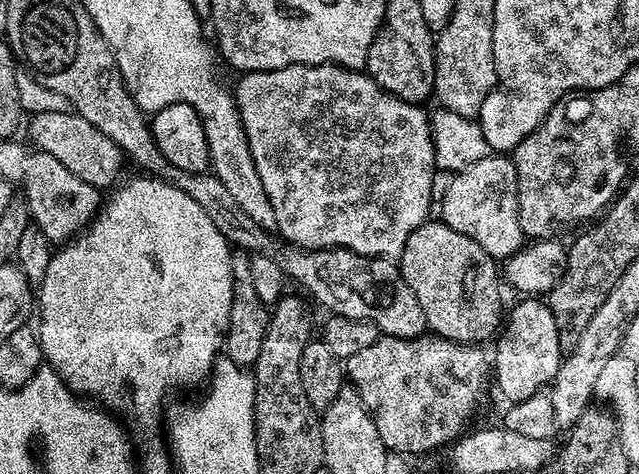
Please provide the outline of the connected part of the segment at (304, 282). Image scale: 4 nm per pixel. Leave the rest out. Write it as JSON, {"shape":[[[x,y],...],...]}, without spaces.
{"shape":[[[169,160],[161,162],[157,170],[147,167],[148,175],[163,179],[165,183],[186,192],[203,208],[215,228],[238,251],[250,255],[259,254],[275,260],[290,281],[299,282],[314,298],[331,313],[345,319],[367,320],[375,323],[380,333],[386,337],[413,339],[422,337],[427,330],[426,317],[403,279],[400,265],[388,258],[371,258],[364,254],[352,253],[345,247],[323,250],[304,250],[277,237],[272,231],[260,228],[249,213],[232,198],[231,192],[224,187],[221,178],[212,172],[187,172]]]}

